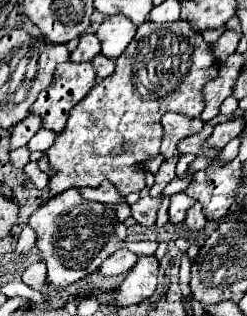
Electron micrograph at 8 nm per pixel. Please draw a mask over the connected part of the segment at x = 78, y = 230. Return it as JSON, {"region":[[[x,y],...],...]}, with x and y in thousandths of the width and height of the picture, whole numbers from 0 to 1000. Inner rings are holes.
{"region":[[[263,604],[255,617],[182,636],[117,693],[117,712],[142,725],[158,756],[150,769],[158,807],[190,845],[190,896],[215,902],[223,915],[263,915],[271,902],[312,896],[336,877],[385,864],[441,807],[498,782],[498,763],[466,750],[466,693],[425,680],[417,649],[417,801],[393,801],[385,794],[393,763],[377,744],[385,712],[360,699],[360,687],[336,687],[336,674],[320,674],[320,649],[417,649],[417,642],[352,636],[320,617],[320,604]]]}

